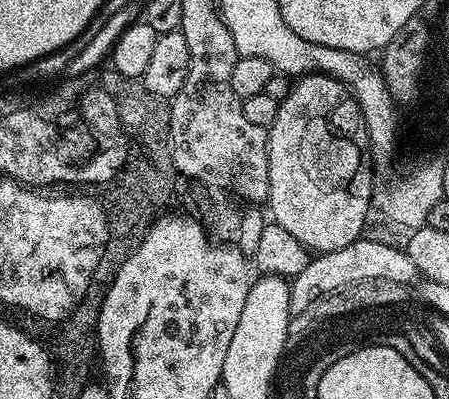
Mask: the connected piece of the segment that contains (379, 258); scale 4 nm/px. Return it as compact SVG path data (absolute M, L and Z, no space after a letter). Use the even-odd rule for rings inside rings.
M361 237L338 251L319 253L311 258L304 270L291 280L290 309L293 314L306 311L312 302L316 302L325 293L366 279L392 279L410 285L419 275L418 268L403 248Z

